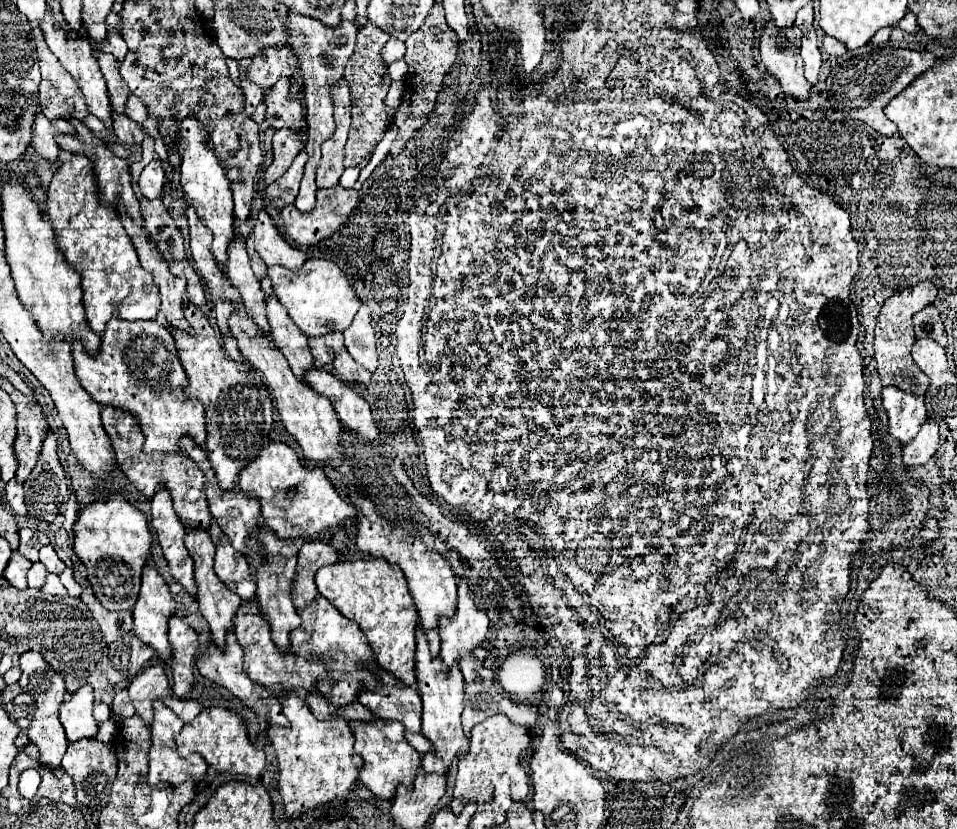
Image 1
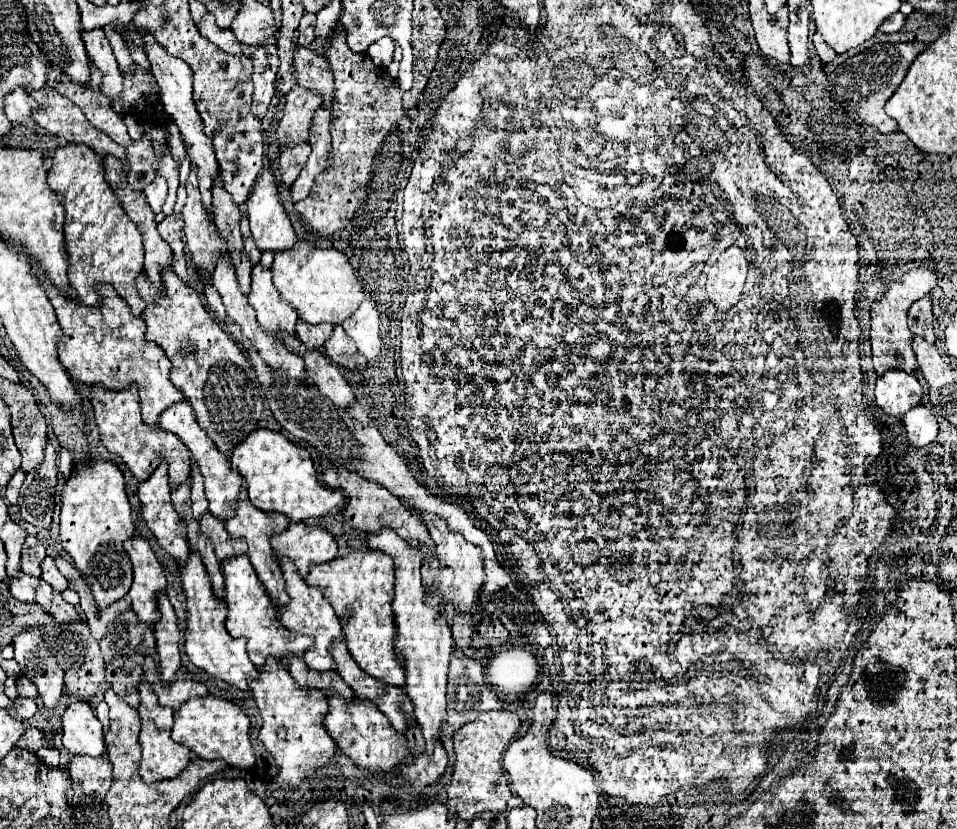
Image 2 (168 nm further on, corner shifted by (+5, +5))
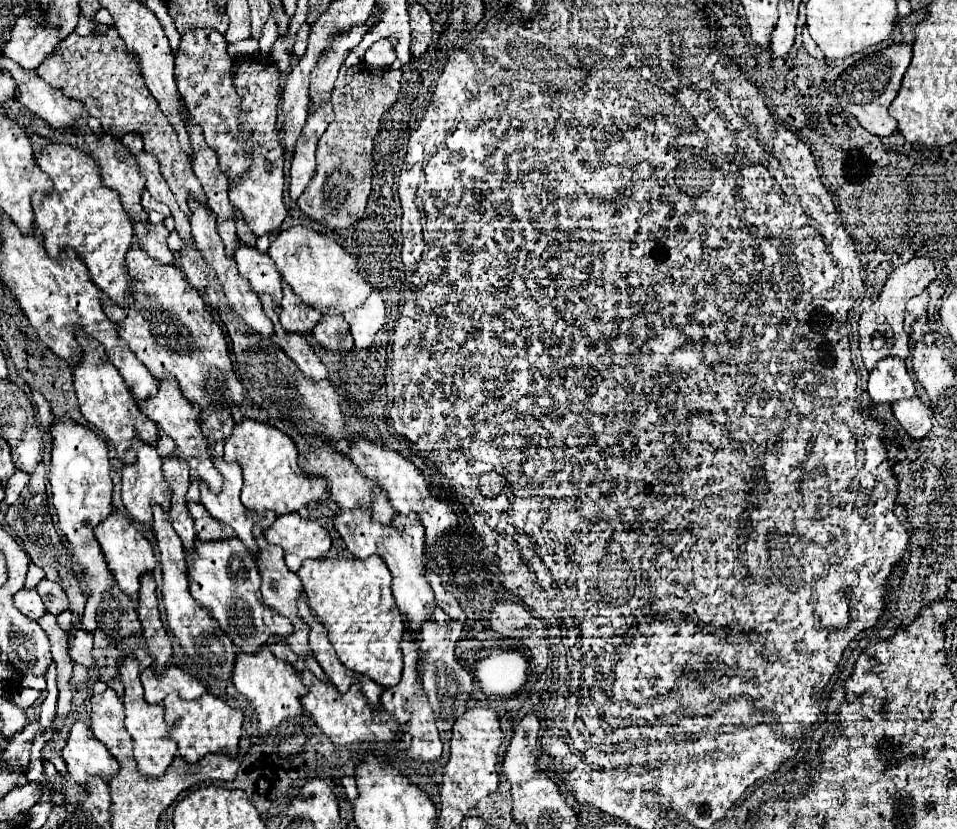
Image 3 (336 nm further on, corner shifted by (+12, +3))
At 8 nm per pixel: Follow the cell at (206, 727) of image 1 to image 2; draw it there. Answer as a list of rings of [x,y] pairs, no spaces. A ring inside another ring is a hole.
[[[215,695],[205,697],[191,697],[187,703],[183,703],[175,715],[173,715],[173,729],[171,737],[189,747],[197,757],[201,759],[223,759],[225,763],[233,767],[251,767],[255,763],[253,747],[249,741],[249,717],[241,711],[241,707],[233,705],[231,701],[225,701]]]

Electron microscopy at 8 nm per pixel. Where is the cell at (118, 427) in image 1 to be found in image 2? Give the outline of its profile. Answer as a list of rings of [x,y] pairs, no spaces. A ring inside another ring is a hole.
[[[93,385],[91,387],[91,405],[93,405],[93,415],[95,415],[95,421],[97,421],[105,447],[123,459],[123,463],[129,467],[129,471],[135,475],[137,481],[145,481],[161,461],[167,461],[169,483],[173,489],[177,485],[189,481],[191,455],[189,455],[187,447],[173,433],[159,429],[159,425],[151,427],[151,425],[143,423],[141,413],[139,413],[139,393],[137,393],[135,385],[121,389],[121,391],[111,391],[101,385]]]

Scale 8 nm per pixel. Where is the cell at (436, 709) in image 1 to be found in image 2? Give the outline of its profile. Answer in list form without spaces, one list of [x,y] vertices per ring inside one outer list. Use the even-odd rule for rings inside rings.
[[[381,529],[379,533],[367,533],[367,545],[371,549],[389,553],[395,561],[395,599],[393,599],[393,617],[397,627],[395,637],[395,651],[405,657],[405,673],[407,673],[407,685],[405,691],[411,697],[415,719],[421,725],[427,753],[433,753],[433,745],[439,739],[441,733],[441,721],[445,717],[447,707],[447,669],[449,669],[449,655],[453,647],[451,629],[445,619],[443,607],[429,607],[425,603],[427,587],[421,579],[421,567],[427,559],[427,555],[421,549],[411,547],[407,541],[403,541],[393,529]]]

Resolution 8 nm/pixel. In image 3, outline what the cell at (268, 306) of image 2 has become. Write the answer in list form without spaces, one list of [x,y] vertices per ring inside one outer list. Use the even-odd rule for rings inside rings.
[[[244,243],[236,249],[236,263],[238,273],[250,283],[250,291],[258,297],[270,295],[276,305],[282,301],[282,279],[276,267],[272,265],[272,259],[268,253],[258,253],[258,249],[252,249]]]

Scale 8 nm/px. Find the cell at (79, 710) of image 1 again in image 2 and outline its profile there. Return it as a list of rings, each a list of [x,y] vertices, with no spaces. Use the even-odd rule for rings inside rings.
[[[83,701],[69,705],[63,715],[63,747],[71,755],[105,755],[103,725]]]

